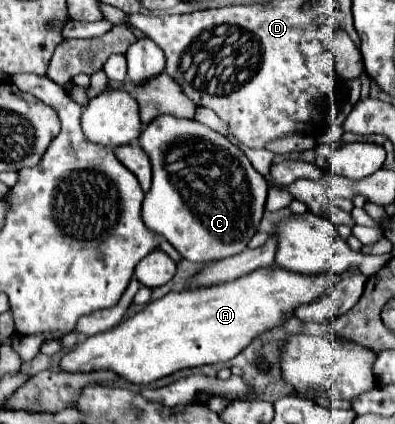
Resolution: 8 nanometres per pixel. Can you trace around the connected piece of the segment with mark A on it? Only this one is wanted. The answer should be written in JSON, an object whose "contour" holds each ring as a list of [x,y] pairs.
{"contour":[[[278,266],[258,268],[232,282],[168,292],[148,302],[118,326],[88,336],[60,358],[64,372],[112,370],[132,384],[150,384],[182,368],[234,358],[252,338],[286,320],[296,306],[316,300],[338,280],[336,274],[304,276]]]}

